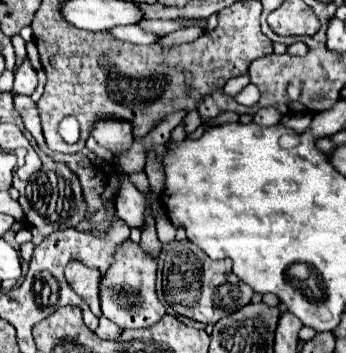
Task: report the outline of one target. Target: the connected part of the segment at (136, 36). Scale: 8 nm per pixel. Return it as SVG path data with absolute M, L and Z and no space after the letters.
M123 26L123 28L113 28L109 30L115 38L119 40L127 40L127 42L135 42L135 44L153 44L161 38L161 34L153 34L153 32L147 32L143 28L137 28L137 26Z

